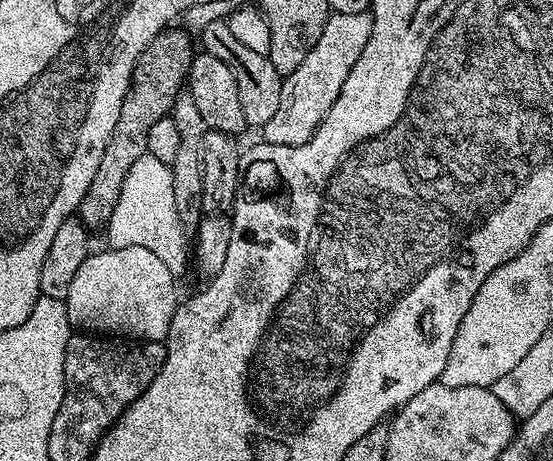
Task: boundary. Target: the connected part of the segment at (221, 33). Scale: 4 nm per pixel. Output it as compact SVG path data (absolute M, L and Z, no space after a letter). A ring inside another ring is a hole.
M210 20L202 28L202 45L207 52L211 52L228 70L232 70L232 78L236 78L236 90L240 90L240 106L244 110L247 125L261 126L276 114L280 106L280 90L282 89L283 76L278 73L276 66L272 66L269 56L256 54L249 46L243 46L232 30L228 30L226 20Z

